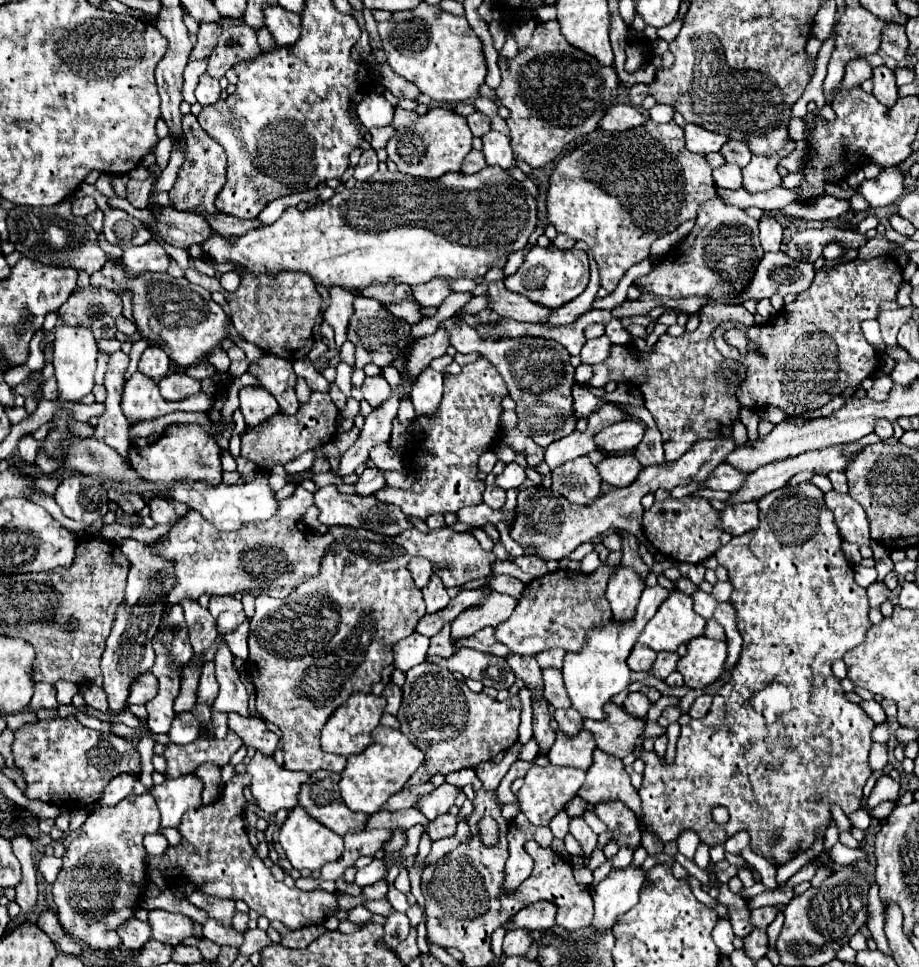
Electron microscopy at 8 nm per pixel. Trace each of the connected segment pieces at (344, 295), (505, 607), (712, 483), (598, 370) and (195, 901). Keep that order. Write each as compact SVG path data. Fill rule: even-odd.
M329 288L329 306L323 312L325 322L335 328L335 344L341 346L347 340L347 324L353 314L353 300L351 292L341 292L341 288Z
M491 592L481 604L467 608L453 620L451 636L455 640L469 638L485 626L499 626L511 616L515 606L517 606L517 600L513 596Z
M719 464L713 470L713 476L709 476L709 480L705 480L705 484L701 486L711 488L711 490L725 490L731 494L731 492L737 492L737 488L743 484L745 478L747 478L745 472L737 472L729 464Z
M601 362L601 364L595 364L595 366L593 366L593 376L591 376L589 384L591 384L593 388L603 388L609 380L611 380L611 378L609 378L607 366L603 366L603 362Z
M193 890L193 894L189 896L189 902L193 906L205 910L209 914L209 918L217 918L217 920L221 920L221 924L231 928L231 922L235 916L235 902L233 900L217 900L217 898L211 898L203 892Z

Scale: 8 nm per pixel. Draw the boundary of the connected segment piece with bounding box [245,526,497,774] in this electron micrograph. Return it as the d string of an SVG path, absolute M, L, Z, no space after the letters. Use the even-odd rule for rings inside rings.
M333 526L329 532L337 542L333 550L323 556L319 576L301 584L283 600L257 596L255 616L251 618L249 658L245 662L245 672L251 676L257 694L257 710L267 718L267 722L281 730L281 740L285 738L285 768L303 770L307 774L317 770L341 772L345 768L345 756L325 754L321 750L321 728L347 700L347 696L353 692L371 692L371 686L381 680L381 670L393 662L391 646L401 638L411 636L419 618L425 614L421 590L413 584L407 562L415 556L427 558L447 588L489 576L493 562L497 562L497 556L483 550L471 532L455 532L447 526L441 530L431 530L429 534L413 528L395 538L369 530L361 530L357 538L357 530L347 526Z

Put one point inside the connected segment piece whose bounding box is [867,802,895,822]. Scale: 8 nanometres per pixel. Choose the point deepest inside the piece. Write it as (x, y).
(880, 812)

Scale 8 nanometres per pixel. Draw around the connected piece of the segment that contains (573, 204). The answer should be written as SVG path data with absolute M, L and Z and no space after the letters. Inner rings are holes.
M649 120L639 128L605 134L567 152L549 178L545 202L547 220L559 234L569 234L589 246L599 266L601 286L611 294L633 264L649 258L649 246L657 238L673 232L685 220L695 220L697 208L715 196L715 180L711 172L713 168L707 164L705 156L685 148L681 126L675 122L657 124Z

